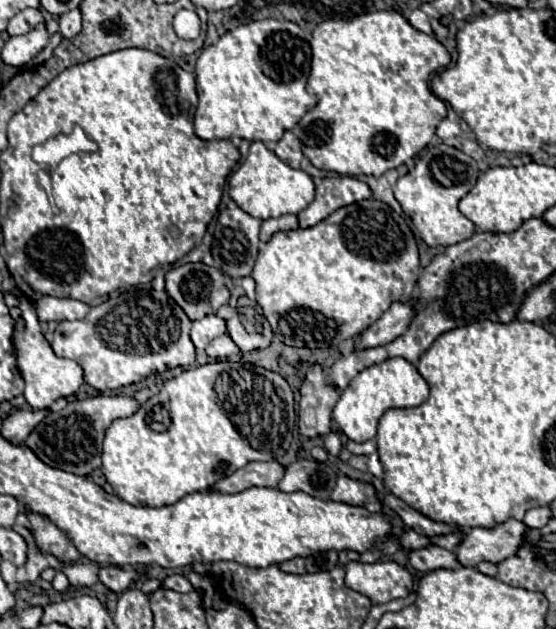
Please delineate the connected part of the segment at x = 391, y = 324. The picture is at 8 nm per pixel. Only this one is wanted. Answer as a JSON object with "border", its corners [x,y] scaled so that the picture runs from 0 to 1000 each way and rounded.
{"border":[[[707,482],[700,494],[685,501],[649,536],[642,552],[646,555],[667,555],[667,552],[685,552],[714,539],[718,533],[728,529],[736,510],[743,504],[743,488],[725,485],[725,482]]]}

